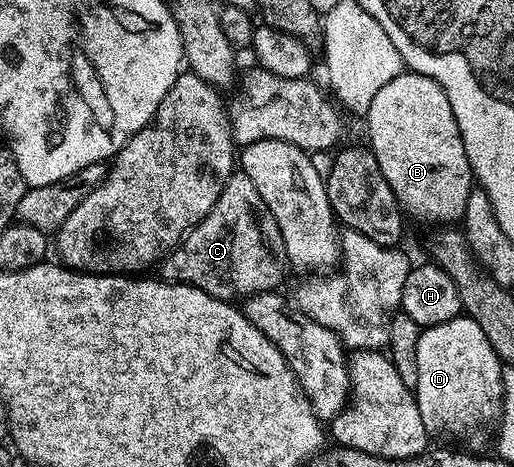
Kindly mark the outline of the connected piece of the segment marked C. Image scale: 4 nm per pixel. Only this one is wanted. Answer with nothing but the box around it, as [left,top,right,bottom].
[157,170,288,302]

